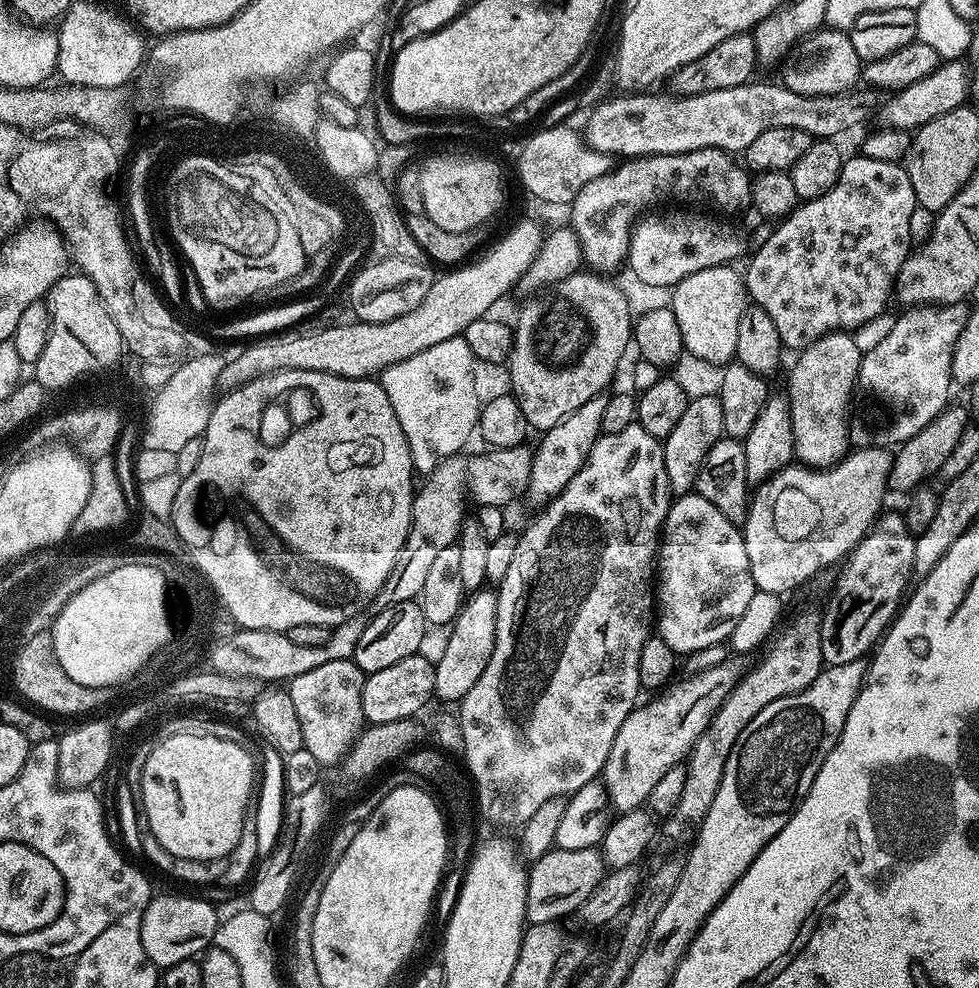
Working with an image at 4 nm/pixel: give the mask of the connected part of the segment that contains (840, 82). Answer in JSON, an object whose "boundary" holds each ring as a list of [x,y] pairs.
{"boundary":[[[827,26],[805,36],[799,44],[794,45],[787,56],[779,61],[778,68],[779,83],[794,90],[794,94],[807,96],[851,92],[862,80],[862,61],[858,50],[854,50],[851,35],[847,31]]]}

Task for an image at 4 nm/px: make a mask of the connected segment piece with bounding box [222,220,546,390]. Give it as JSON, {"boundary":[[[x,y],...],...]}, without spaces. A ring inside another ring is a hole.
{"boundary":[[[520,220],[496,245],[493,243],[485,256],[477,255],[471,262],[465,262],[451,270],[445,271],[445,276],[437,275],[430,286],[430,294],[418,302],[410,314],[402,314],[402,318],[394,318],[385,324],[336,324],[333,328],[320,328],[317,332],[298,332],[300,330],[283,330],[275,334],[261,335],[255,342],[249,343],[236,357],[229,359],[225,366],[222,384],[225,389],[231,390],[250,382],[259,376],[265,376],[278,370],[318,370],[338,374],[346,378],[375,377],[385,368],[394,366],[406,358],[414,358],[414,354],[422,354],[422,350],[430,350],[430,346],[438,346],[438,342],[446,342],[446,338],[454,338],[463,334],[466,326],[475,320],[483,320],[488,312],[516,283],[527,277],[528,268],[536,261],[540,244],[546,235],[545,229],[540,229],[532,220]]]}

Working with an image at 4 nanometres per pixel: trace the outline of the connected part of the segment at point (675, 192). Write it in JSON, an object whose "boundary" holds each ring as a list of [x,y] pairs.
{"boundary":[[[717,148],[690,150],[686,154],[638,156],[621,163],[624,164],[622,166],[617,165],[602,178],[594,178],[594,182],[586,182],[570,205],[570,227],[580,239],[584,264],[592,270],[608,270],[604,268],[623,265],[628,259],[635,220],[652,206],[650,204],[663,196],[668,200],[713,204],[724,212],[736,212],[744,207],[747,209],[752,199],[752,182],[749,173],[732,160],[735,159],[729,153]]]}

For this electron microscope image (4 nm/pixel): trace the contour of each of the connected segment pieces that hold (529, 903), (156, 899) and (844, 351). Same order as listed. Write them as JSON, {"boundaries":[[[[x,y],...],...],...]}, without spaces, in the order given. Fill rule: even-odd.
{"boundaries":[[[[553,847],[552,851],[542,854],[542,858],[531,861],[527,869],[526,910],[524,915],[529,925],[560,922],[563,916],[571,917],[594,894],[594,886],[602,882],[606,875],[604,857],[596,848],[586,850],[562,850]]],[[[153,895],[142,918],[142,950],[163,970],[182,962],[199,957],[215,941],[222,916],[208,900],[196,896]]],[[[839,330],[827,332],[818,342],[803,349],[799,353],[800,361],[792,368],[788,376],[786,394],[791,406],[792,421],[794,422],[795,459],[799,463],[812,468],[828,468],[844,459],[850,451],[848,439],[848,422],[850,419],[850,397],[856,386],[856,375],[860,369],[862,348],[856,345],[851,331]]]]}

